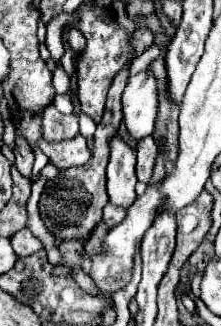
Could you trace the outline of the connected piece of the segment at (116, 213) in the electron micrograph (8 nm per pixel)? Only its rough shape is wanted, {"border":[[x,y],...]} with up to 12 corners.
{"border":[[108,203],[104,221],[108,227],[124,219],[126,209]]}

